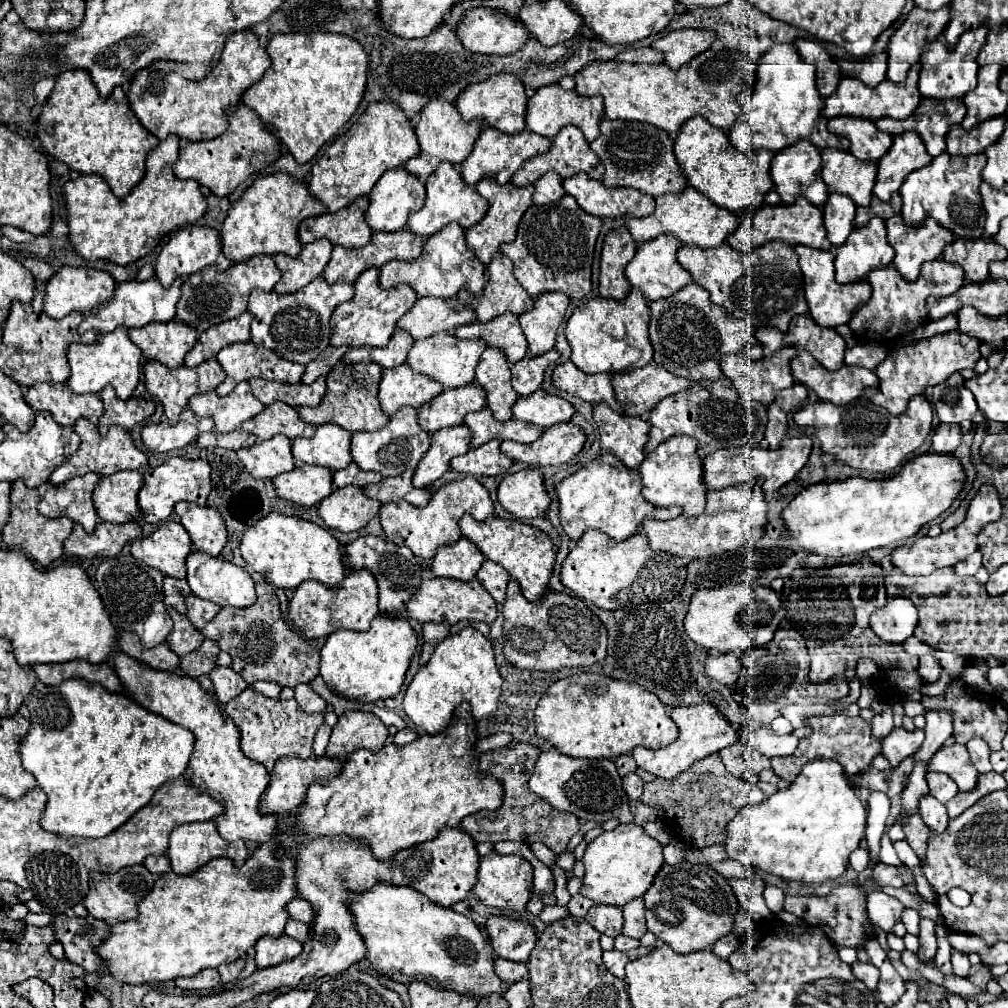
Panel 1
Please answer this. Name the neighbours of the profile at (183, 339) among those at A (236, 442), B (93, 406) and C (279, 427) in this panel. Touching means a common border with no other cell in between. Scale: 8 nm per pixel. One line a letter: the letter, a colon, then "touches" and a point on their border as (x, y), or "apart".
A: apart
B: apart
C: apart

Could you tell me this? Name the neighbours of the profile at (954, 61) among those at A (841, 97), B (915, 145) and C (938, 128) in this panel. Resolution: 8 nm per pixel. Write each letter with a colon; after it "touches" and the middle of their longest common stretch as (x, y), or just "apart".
A: touches (917, 86)
B: apart
C: touches (950, 99)

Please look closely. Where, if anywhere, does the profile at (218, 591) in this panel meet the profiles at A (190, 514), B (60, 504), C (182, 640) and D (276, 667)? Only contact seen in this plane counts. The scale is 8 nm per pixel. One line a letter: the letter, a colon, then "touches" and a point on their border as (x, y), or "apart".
A: touches (206, 553)
B: apart
C: apart
D: touches (248, 605)

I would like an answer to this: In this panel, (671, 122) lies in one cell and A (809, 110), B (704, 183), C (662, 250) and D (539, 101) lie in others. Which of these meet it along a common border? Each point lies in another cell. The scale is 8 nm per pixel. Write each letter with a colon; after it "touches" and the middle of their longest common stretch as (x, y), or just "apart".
A: touches (741, 94)
B: touches (701, 117)
C: apart
D: touches (593, 96)

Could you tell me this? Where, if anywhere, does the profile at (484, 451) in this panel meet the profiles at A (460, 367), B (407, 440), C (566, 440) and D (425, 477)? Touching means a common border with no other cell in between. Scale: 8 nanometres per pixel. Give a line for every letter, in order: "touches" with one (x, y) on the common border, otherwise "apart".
A: apart
B: apart
C: touches (504, 452)
D: touches (457, 455)

